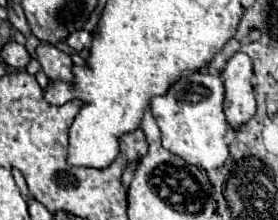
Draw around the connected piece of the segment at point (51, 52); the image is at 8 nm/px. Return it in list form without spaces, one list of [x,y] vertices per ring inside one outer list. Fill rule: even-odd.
[[[41,43],[37,47],[37,59],[45,71],[47,77],[53,79],[61,79],[65,83],[69,83],[73,77],[73,61],[67,53],[59,51],[57,47],[53,47],[51,43]]]

